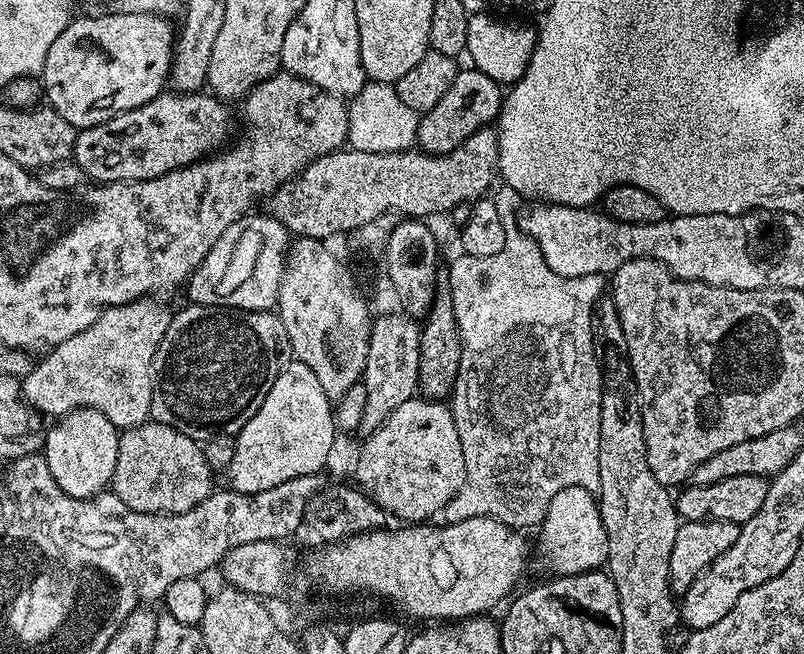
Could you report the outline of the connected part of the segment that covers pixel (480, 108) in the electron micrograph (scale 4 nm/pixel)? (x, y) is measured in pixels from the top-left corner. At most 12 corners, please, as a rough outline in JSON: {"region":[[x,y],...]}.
{"region":[[457,71],[415,143],[446,154],[499,117],[501,85]]}

